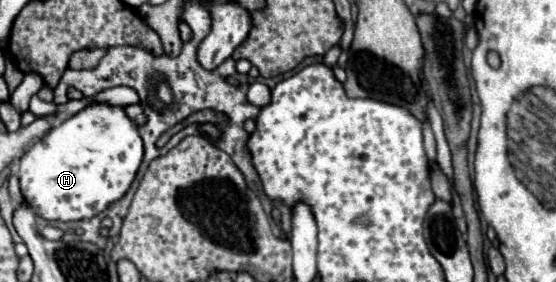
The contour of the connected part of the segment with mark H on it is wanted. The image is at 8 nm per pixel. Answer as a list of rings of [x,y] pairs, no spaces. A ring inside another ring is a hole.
[[[92,103],[78,111],[74,117],[50,129],[24,157],[20,159],[20,191],[24,201],[32,211],[48,221],[80,221],[100,215],[110,203],[118,201],[130,187],[136,177],[136,171],[142,163],[142,139],[138,135],[138,125],[126,115],[124,107],[110,107],[106,103]]]

